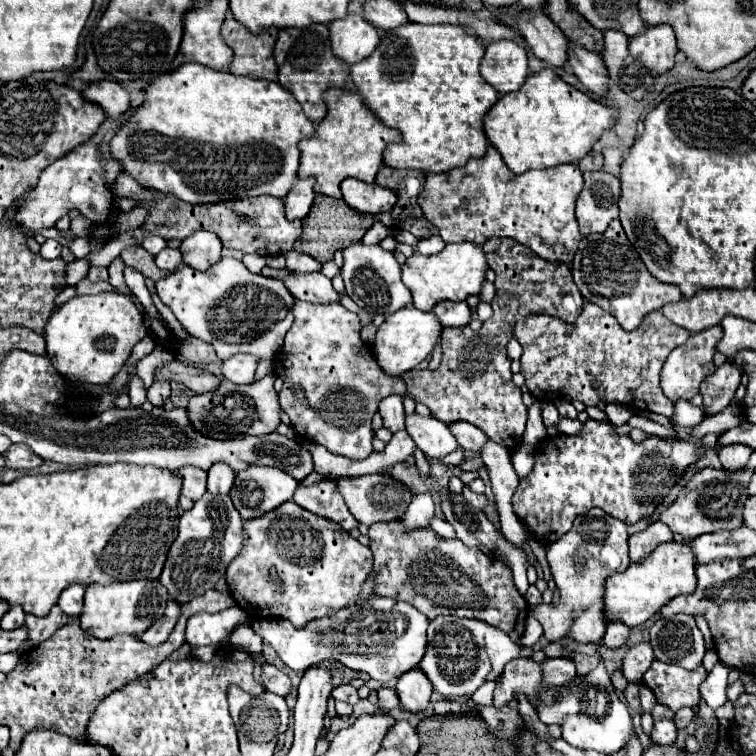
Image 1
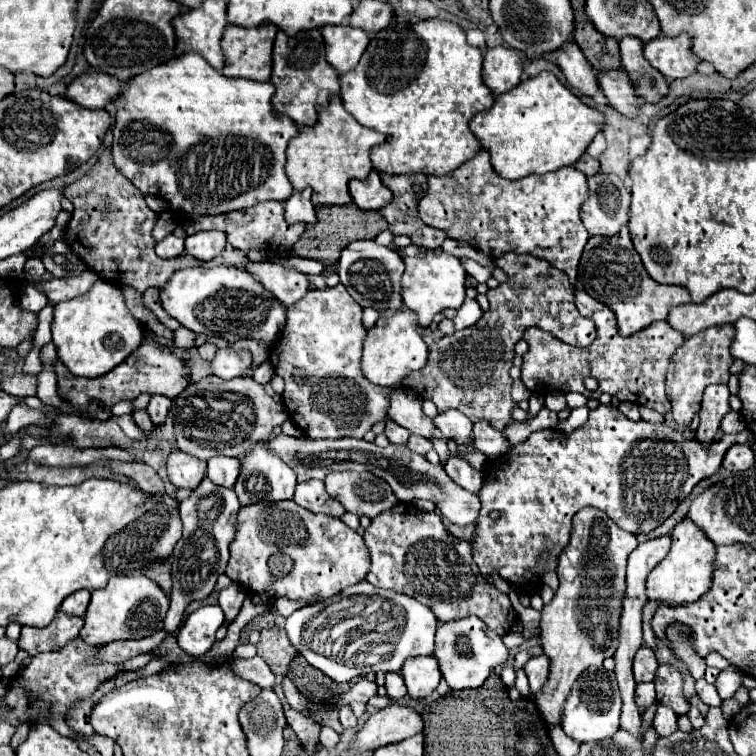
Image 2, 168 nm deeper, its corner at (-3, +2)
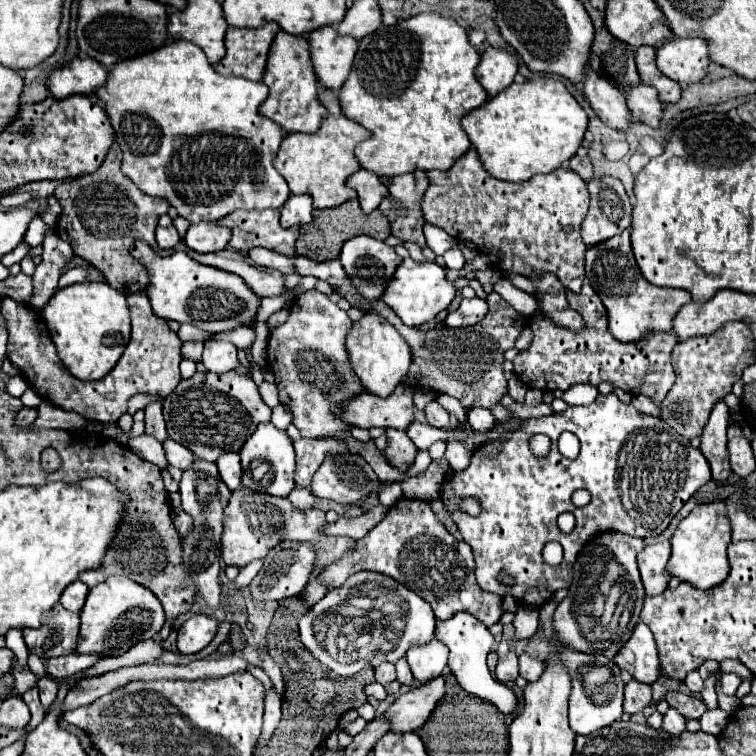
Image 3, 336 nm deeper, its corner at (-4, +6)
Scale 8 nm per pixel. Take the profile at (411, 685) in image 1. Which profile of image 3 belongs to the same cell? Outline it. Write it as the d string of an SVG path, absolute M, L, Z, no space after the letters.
M433 638L431 642L427 642L423 646L413 646L407 652L411 672L413 672L415 680L419 680L421 684L441 676L445 664L447 664L447 656L449 656L447 646L443 642L439 642L437 638Z

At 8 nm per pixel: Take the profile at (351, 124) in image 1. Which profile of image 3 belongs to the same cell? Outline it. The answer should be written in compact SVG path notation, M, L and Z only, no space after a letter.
M321 88L317 100L327 108L327 118L321 128L315 134L287 134L277 150L275 168L287 180L291 194L309 194L313 198L313 208L333 208L357 198L355 190L351 190L345 180L359 170L353 148L367 140L369 132L341 114L341 106L333 90Z

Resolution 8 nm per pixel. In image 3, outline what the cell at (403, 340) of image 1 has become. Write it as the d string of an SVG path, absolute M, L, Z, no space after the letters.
M363 314L359 322L353 322L351 330L347 332L345 348L349 354L349 362L353 366L353 372L359 376L361 386L375 396L387 398L393 394L393 390L401 384L405 374L411 366L411 354L407 342L399 336L399 332L385 322L385 318L377 318L373 314Z

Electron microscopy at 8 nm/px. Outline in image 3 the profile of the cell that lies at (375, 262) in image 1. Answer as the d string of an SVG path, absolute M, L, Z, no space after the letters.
M367 236L347 240L339 258L355 288L369 300L381 298L387 282L401 264L391 246Z

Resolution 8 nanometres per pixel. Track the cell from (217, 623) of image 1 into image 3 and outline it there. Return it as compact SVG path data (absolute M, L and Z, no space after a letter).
M205 614L191 616L179 630L177 630L177 650L181 654L197 654L201 652L217 634L219 622Z

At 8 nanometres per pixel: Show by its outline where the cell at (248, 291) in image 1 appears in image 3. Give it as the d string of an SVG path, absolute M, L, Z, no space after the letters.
M135 242L131 246L131 256L149 272L149 286L145 292L155 316L175 320L179 324L189 322L209 332L227 332L253 322L259 308L259 298L245 288L245 282L241 282L235 274L225 274L213 266L203 266L185 252L159 256L147 242Z

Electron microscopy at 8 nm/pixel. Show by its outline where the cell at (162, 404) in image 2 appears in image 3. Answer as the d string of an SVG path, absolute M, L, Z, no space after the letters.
M153 402L145 408L145 432L157 438L159 442L165 442L169 438L165 430L165 420L161 414L161 402Z

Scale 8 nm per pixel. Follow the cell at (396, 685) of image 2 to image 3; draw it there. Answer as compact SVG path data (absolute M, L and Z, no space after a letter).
M401 658L397 664L397 680L403 684L403 686L409 686L413 682L413 674L409 670L409 664L407 664L407 658Z

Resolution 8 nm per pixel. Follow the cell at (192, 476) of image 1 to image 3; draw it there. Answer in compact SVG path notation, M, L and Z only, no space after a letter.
M167 438L167 440L163 442L163 450L165 450L167 460L169 460L171 466L177 466L177 468L185 470L185 468L191 466L191 462L193 462L193 454L191 454L189 450L185 450L185 446L177 444L177 442L171 440L171 438Z

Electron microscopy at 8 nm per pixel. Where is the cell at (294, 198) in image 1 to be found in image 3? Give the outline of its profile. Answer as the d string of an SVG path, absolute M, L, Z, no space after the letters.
M309 194L303 196L289 196L289 200L285 202L285 206L281 208L281 226L283 228L291 228L291 226L301 226L301 224L309 224L313 220L311 212L311 198Z

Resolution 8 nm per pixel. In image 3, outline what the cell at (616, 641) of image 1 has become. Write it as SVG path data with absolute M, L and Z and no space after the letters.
M669 540L649 544L649 546L645 546L643 552L637 554L641 580L643 580L647 596L661 594L667 588L667 584L671 580L671 576L667 574L669 556L671 556Z

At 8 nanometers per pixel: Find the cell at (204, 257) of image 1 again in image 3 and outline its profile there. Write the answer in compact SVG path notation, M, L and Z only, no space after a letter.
M199 222L189 226L183 240L195 252L219 252L227 248L231 230L219 226L217 222Z

